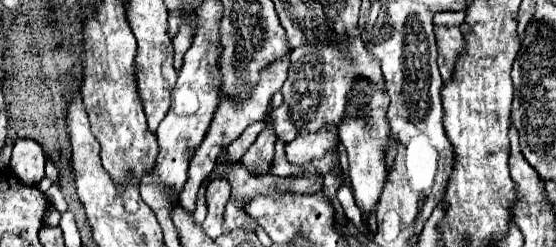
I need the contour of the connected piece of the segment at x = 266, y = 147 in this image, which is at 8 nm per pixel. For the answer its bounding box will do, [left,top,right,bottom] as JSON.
[240,109,276,175]

